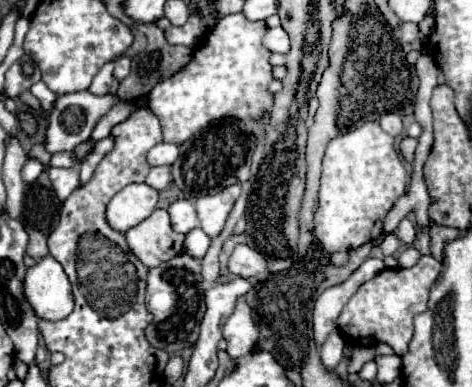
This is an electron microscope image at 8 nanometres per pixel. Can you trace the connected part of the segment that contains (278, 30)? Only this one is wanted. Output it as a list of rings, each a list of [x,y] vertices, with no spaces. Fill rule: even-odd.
[[[276,26],[276,28],[270,28],[264,36],[264,46],[272,52],[280,52],[280,54],[286,54],[290,50],[290,38],[288,38],[288,32],[282,28],[282,26]]]

